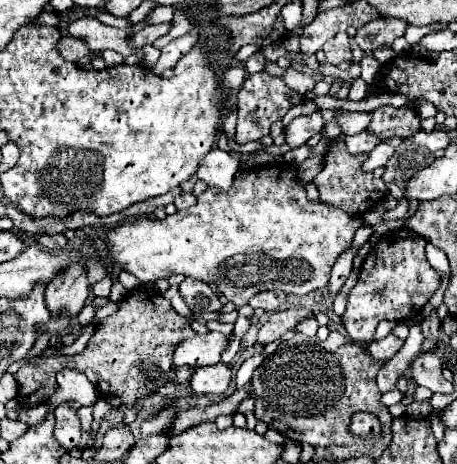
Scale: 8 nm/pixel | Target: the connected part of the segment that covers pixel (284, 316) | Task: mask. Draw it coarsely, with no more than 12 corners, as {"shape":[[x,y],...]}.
{"shape":[[307,309],[275,311],[257,333],[267,345],[299,321],[311,317]]}

